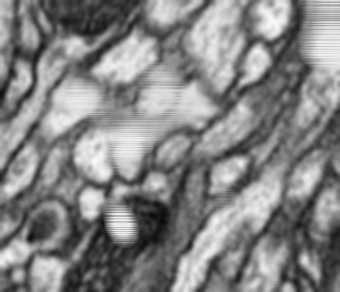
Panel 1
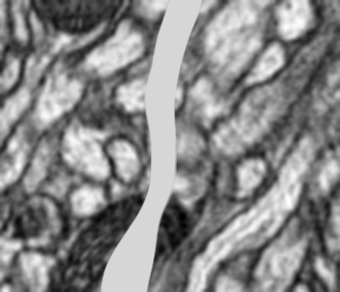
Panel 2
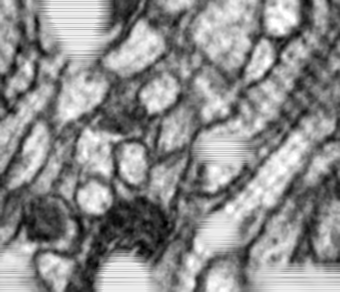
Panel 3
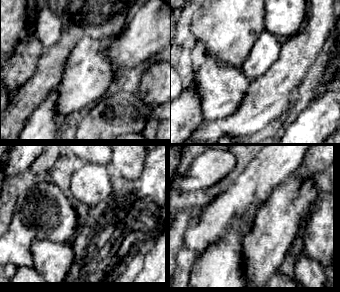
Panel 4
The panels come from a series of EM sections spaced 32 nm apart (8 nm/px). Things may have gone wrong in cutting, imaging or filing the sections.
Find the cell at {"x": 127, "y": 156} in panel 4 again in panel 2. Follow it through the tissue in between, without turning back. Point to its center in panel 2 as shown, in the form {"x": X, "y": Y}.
{"x": 127, "y": 157}

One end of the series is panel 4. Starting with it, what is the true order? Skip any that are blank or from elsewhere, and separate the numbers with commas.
4, 3, 2, 1

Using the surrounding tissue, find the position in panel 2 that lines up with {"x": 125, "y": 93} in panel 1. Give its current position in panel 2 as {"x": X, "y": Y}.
{"x": 102, "y": 89}

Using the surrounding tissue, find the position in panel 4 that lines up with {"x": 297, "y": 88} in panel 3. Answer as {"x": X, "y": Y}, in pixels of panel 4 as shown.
{"x": 297, "y": 84}

